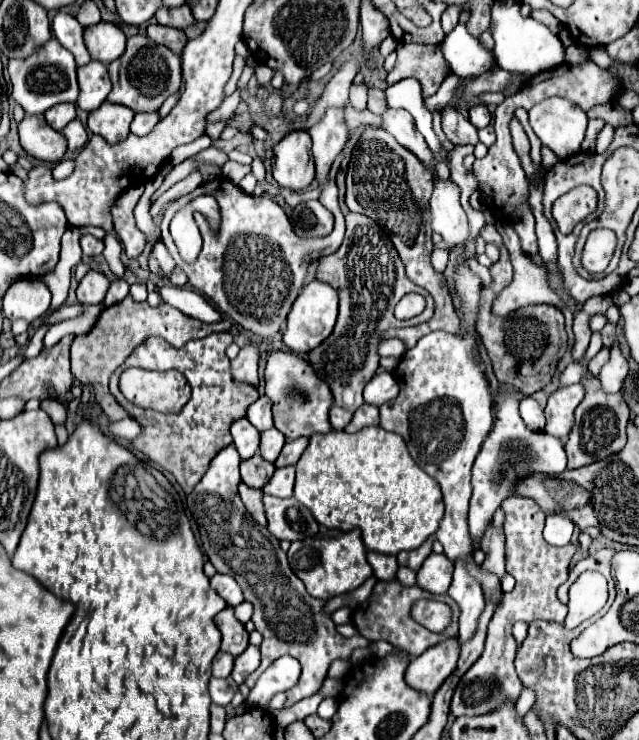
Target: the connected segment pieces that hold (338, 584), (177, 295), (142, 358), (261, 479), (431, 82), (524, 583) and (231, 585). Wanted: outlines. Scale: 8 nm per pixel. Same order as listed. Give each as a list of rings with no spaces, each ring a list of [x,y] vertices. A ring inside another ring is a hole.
[[[323,527],[315,537],[307,537],[303,541],[291,543],[287,557],[289,557],[289,565],[291,565],[293,573],[305,583],[307,593],[317,599],[327,601],[335,595],[357,589],[373,575],[373,569],[367,563],[365,553],[367,553],[367,549],[363,545],[359,529],[341,531],[341,529]]]
[[[165,285],[165,287],[159,288],[159,293],[169,305],[179,307],[185,315],[191,315],[203,323],[221,321],[221,313],[215,307],[211,307],[203,295],[199,295],[191,289],[179,289],[179,287]]]
[[[215,333],[205,339],[189,341],[181,349],[175,349],[159,337],[149,337],[127,357],[127,361],[111,377],[111,393],[131,413],[131,417],[143,427],[143,433],[133,441],[135,449],[141,451],[145,457],[149,457],[153,463],[171,471],[185,493],[191,493],[193,487],[201,481],[211,459],[223,447],[233,443],[231,433],[229,433],[231,423],[235,419],[245,417],[247,407],[259,399],[259,393],[255,387],[243,385],[241,381],[235,381],[231,377],[231,363],[225,355],[225,349],[231,343],[233,343],[231,333]],[[129,367],[141,367],[147,371],[179,369],[189,379],[189,385],[193,389],[189,403],[179,413],[173,413],[171,419],[163,419],[163,413],[147,411],[141,407],[129,409],[131,403],[125,397],[119,397],[119,385],[117,385],[121,371]]]
[[[255,453],[251,459],[241,461],[241,479],[245,485],[253,489],[261,489],[273,475],[275,465],[265,461],[259,453]]]
[[[398,42],[395,53],[397,65],[387,75],[387,85],[393,85],[403,77],[413,77],[421,83],[423,97],[431,97],[433,93],[437,93],[443,79],[451,73],[451,67],[443,57],[441,45]]]
[[[507,497],[501,505],[505,513],[505,551],[507,551],[507,573],[515,577],[517,585],[515,591],[505,593],[499,607],[495,609],[483,655],[475,661],[475,665],[461,677],[453,701],[451,713],[459,715],[483,715],[491,713],[491,709],[499,709],[499,705],[507,705],[507,701],[515,703],[523,691],[523,683],[515,673],[513,657],[517,643],[511,635],[511,627],[515,621],[563,621],[567,615],[567,605],[557,599],[557,589],[561,583],[567,581],[567,573],[575,553],[579,551],[577,545],[569,543],[567,547],[553,547],[543,539],[543,523],[545,513],[537,505],[537,501],[529,497]]]
[[[221,573],[213,575],[213,577],[211,577],[211,587],[213,587],[231,607],[237,607],[239,603],[245,601],[241,587],[239,587],[229,575],[221,575]]]

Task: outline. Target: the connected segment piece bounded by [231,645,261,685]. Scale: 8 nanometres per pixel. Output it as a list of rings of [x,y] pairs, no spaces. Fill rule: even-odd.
[[[249,645],[239,657],[235,657],[235,667],[233,667],[231,677],[235,679],[237,685],[241,685],[247,679],[247,675],[251,675],[259,667],[259,659],[261,659],[259,647],[255,645]]]

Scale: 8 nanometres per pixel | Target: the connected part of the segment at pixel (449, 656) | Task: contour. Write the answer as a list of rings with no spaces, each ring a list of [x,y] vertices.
[[[449,639],[427,649],[419,657],[411,659],[405,671],[407,685],[415,691],[433,695],[441,687],[441,683],[449,677],[449,673],[457,667],[457,657],[459,657],[457,639]]]

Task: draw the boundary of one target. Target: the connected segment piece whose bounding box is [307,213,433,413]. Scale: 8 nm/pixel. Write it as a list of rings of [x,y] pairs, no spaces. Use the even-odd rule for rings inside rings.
[[[347,213],[345,221],[347,221],[347,231],[341,249],[335,251],[333,255],[321,257],[315,273],[319,281],[329,283],[339,293],[337,325],[331,337],[327,337],[323,345],[313,349],[307,355],[307,359],[315,369],[317,377],[327,381],[335,405],[353,413],[357,407],[363,405],[363,387],[367,385],[367,381],[371,381],[371,377],[379,367],[377,347],[381,335],[391,327],[411,327],[431,319],[433,299],[423,287],[417,287],[405,275],[405,265],[397,249],[391,245],[391,239],[387,237],[385,229],[381,229],[373,219],[359,213]],[[411,291],[421,293],[427,301],[427,307],[421,315],[413,319],[397,321],[393,317],[393,309],[399,303],[399,299]]]

